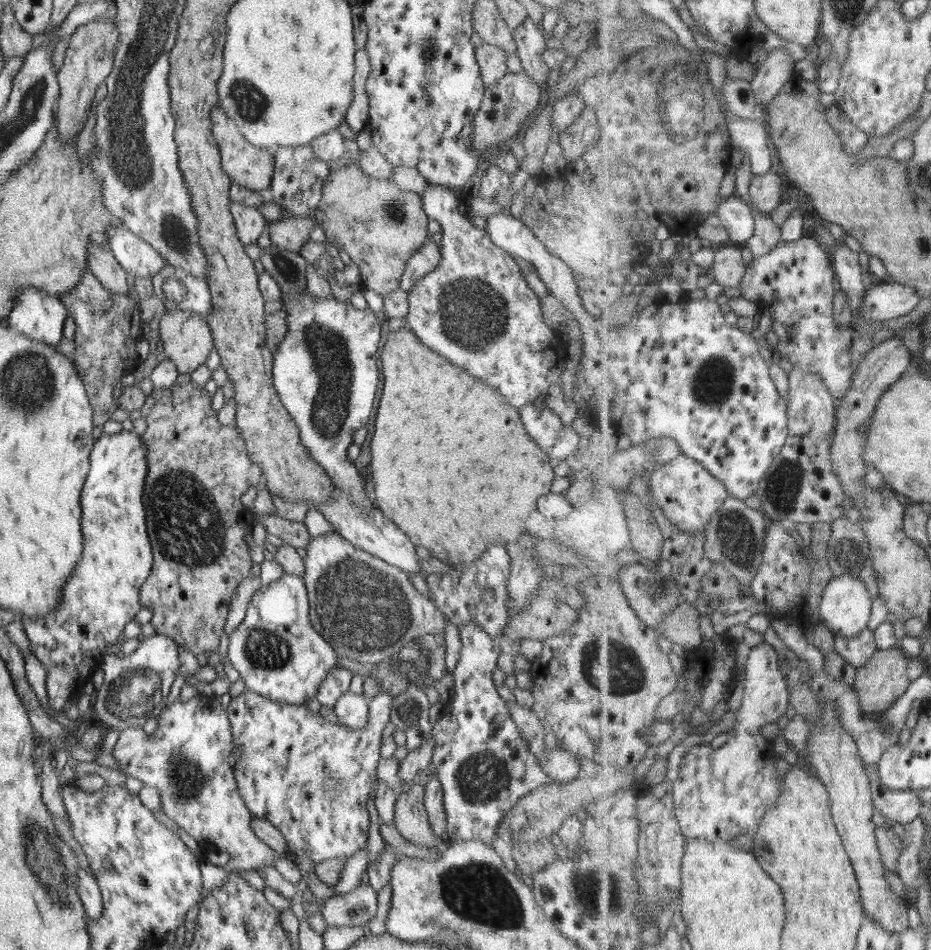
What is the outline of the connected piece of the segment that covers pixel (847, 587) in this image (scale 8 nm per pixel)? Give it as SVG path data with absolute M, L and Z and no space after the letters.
M858 575L836 576L827 585L820 605L822 623L830 628L834 634L844 633L844 635L850 635L850 637L865 634L868 631L868 626L870 626L870 620L872 620L874 600L874 595L872 595L868 583Z

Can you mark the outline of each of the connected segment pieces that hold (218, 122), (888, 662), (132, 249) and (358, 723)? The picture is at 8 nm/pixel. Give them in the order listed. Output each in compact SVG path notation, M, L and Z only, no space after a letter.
M218 106L210 111L210 122L212 122L213 137L220 149L222 168L232 182L240 184L251 194L270 188L275 169L274 150L249 143L236 122L232 121Z
M904 648L878 649L874 658L867 665L859 667L856 687L860 693L860 702L864 711L882 713L894 708L894 703L912 687L910 677L910 655Z
M122 224L108 227L109 249L127 273L137 277L138 281L154 278L154 275L168 265L166 258L148 241L128 230Z
M348 690L342 693L333 710L340 723L356 730L368 723L368 704L363 695Z

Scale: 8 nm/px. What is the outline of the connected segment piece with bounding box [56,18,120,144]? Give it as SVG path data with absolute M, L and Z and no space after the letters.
M92 20L87 25L78 26L71 34L72 40L66 48L66 58L57 72L59 84L59 99L56 104L56 120L58 120L58 140L66 144L72 136L77 136L84 125L88 116L92 102L96 98L98 86L106 80L106 77L114 67L115 48L118 47L118 22L114 20Z

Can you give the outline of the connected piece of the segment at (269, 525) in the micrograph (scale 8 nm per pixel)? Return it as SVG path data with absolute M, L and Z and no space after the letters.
M254 515L254 521L264 524L268 535L280 537L294 548L306 548L310 543L311 536L309 536L304 523L288 521L274 515Z

